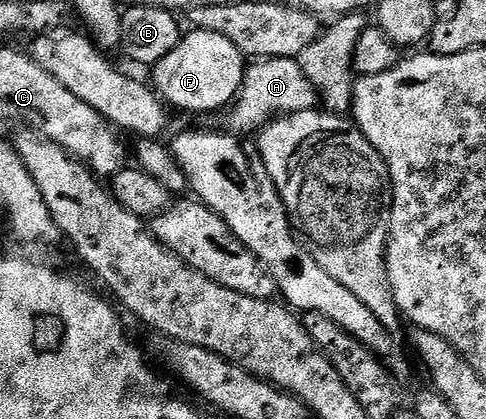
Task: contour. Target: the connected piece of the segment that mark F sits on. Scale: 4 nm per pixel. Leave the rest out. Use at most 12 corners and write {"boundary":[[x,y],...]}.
{"boundary":[[193,28],[151,70],[173,110],[216,113],[240,93],[246,58]]}

